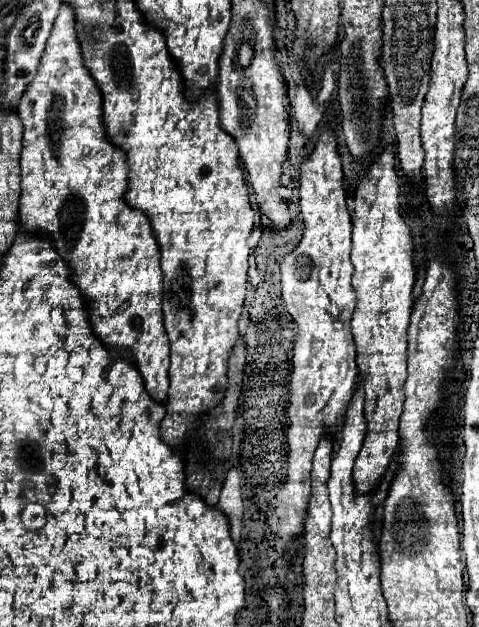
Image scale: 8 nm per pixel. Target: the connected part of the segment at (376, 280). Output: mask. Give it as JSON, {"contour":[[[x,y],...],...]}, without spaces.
{"contour":[[[393,147],[385,149],[379,159],[371,165],[369,171],[361,175],[357,193],[353,197],[353,249],[351,249],[351,263],[353,263],[353,279],[351,285],[357,293],[357,307],[351,319],[351,335],[355,341],[357,351],[357,369],[359,369],[359,385],[365,391],[365,421],[367,433],[363,439],[363,447],[355,461],[353,469],[353,483],[355,495],[369,495],[381,483],[383,475],[387,473],[393,455],[399,449],[399,417],[403,411],[403,385],[407,379],[407,327],[413,309],[413,283],[415,283],[415,269],[411,263],[413,243],[409,225],[403,221],[399,213],[399,177],[395,171],[395,153]]]}

